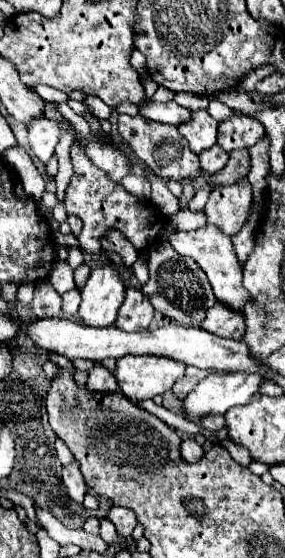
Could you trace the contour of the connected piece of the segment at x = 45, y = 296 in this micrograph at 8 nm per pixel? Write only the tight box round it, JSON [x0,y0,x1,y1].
[30,278,62,320]

